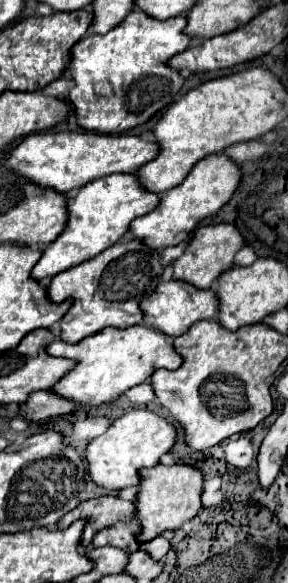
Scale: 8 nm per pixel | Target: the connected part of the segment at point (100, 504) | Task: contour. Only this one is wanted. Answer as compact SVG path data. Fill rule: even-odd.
M100 496L100 498L80 502L76 506L76 510L70 510L58 522L58 526L66 528L74 520L88 518L90 522L84 528L82 544L90 546L92 536L96 536L96 532L100 532L100 528L110 528L112 524L118 524L122 518L132 518L132 512L136 512L136 504L132 504L128 500L122 500L118 496Z

